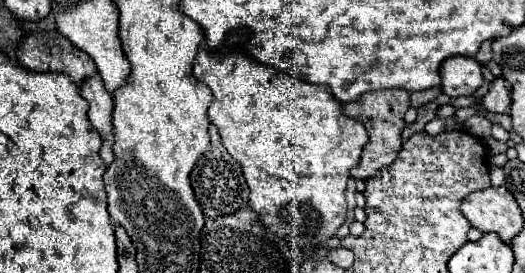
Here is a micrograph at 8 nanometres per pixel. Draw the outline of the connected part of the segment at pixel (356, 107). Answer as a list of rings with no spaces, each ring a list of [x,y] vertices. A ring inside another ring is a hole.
[[[376,90],[376,92],[366,92],[362,94],[362,98],[344,104],[344,114],[350,118],[360,120],[366,130],[368,130],[368,144],[364,146],[362,158],[360,162],[352,168],[350,176],[356,180],[368,180],[370,176],[374,176],[378,170],[382,170],[384,166],[390,166],[400,148],[402,148],[402,130],[404,130],[404,112],[410,108],[410,92],[406,90]]]

